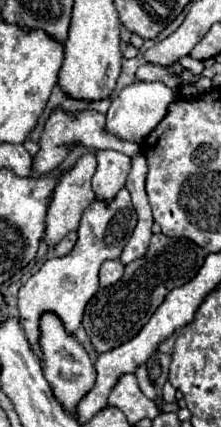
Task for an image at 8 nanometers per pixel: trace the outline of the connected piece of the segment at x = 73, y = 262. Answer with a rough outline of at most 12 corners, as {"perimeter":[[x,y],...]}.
{"perimeter":[[131,195],[83,213],[73,251],[19,289],[21,327],[41,359],[39,319],[67,333],[137,225]]}

